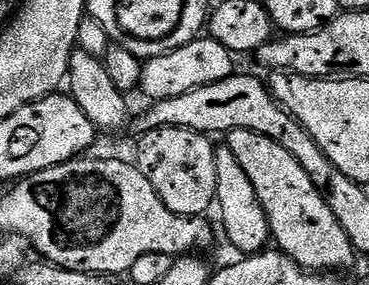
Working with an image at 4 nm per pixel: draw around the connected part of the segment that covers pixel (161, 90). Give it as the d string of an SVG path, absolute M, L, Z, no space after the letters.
M198 36L185 46L175 48L158 58L150 58L141 67L140 93L145 93L149 100L162 102L171 100L171 96L183 96L195 88L215 84L224 78L230 78L235 72L234 54L223 44L208 36Z

